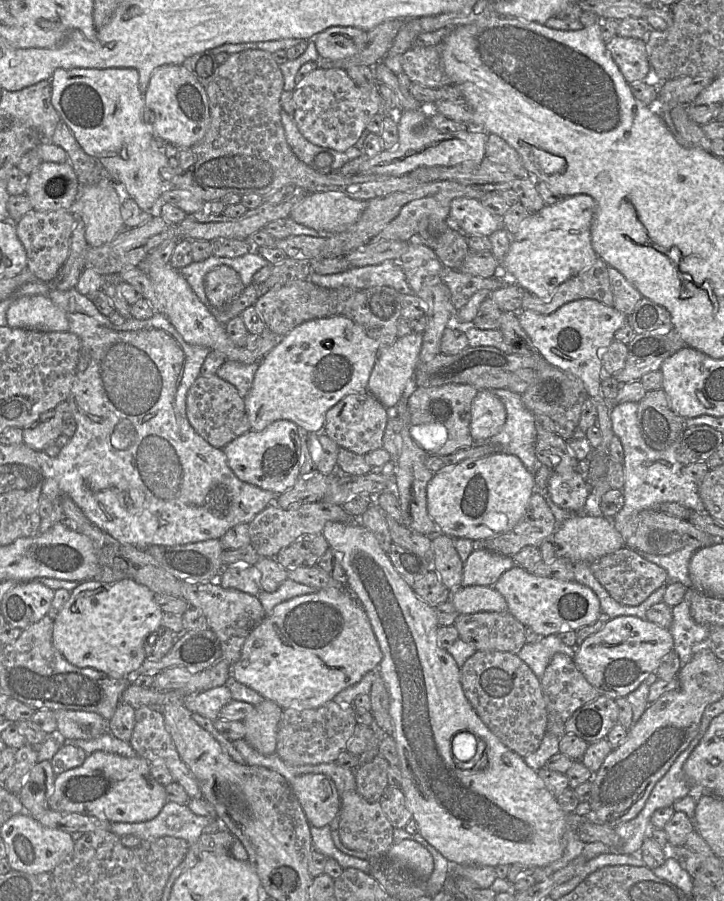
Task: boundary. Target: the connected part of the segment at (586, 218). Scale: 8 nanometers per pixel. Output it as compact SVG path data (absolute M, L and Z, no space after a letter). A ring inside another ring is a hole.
M577 194L564 197L554 205L545 205L540 211L530 214L517 233L511 235L512 241L501 264L501 271L527 292L539 298L550 298L560 284L589 269L597 260L598 255L591 244L591 228L595 211L596 202L593 197Z

